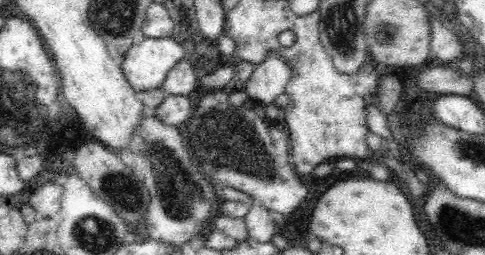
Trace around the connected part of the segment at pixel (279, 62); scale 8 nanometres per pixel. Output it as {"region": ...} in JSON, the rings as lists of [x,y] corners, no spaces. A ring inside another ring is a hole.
{"region":[[[270,51],[261,65],[255,66],[250,80],[244,85],[245,92],[251,101],[262,105],[274,104],[274,101],[285,93],[286,85],[292,77],[291,61],[282,59]]]}

